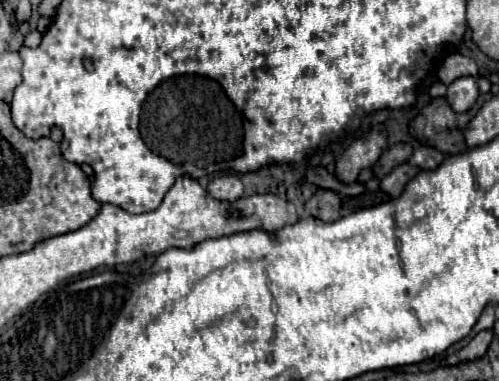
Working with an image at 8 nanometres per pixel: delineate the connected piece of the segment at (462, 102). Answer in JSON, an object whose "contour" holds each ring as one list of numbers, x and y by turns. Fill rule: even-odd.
{"contour":[[460,77,448,85,448,103,458,113,470,109,470,105,474,105,478,97,479,91,474,77]]}

